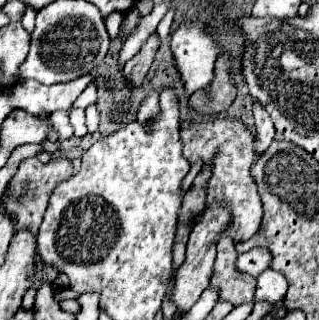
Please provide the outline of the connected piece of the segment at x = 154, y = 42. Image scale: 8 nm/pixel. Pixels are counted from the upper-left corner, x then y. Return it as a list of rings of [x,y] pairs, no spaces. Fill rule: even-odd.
[[[154,32],[154,34],[142,44],[142,48],[138,50],[138,54],[132,56],[132,58],[126,62],[126,66],[124,66],[124,76],[126,76],[128,80],[132,80],[132,86],[134,86],[134,88],[140,88],[140,86],[142,86],[144,76],[146,76],[148,70],[150,70],[150,64],[152,64],[152,60],[154,60],[154,54],[156,54],[158,46],[160,46],[160,38],[158,38],[158,34]]]

